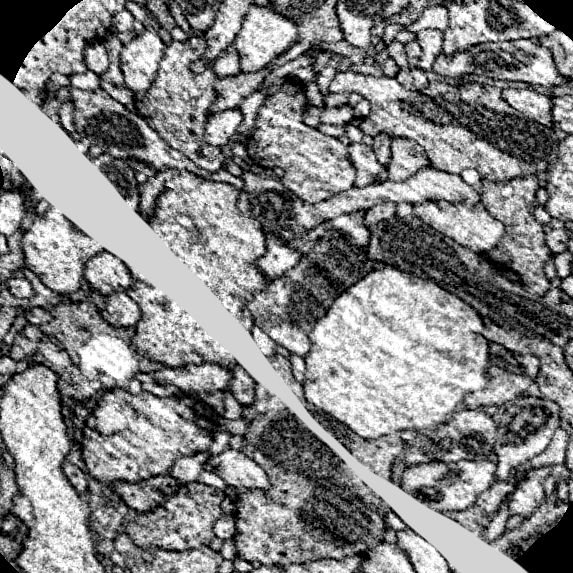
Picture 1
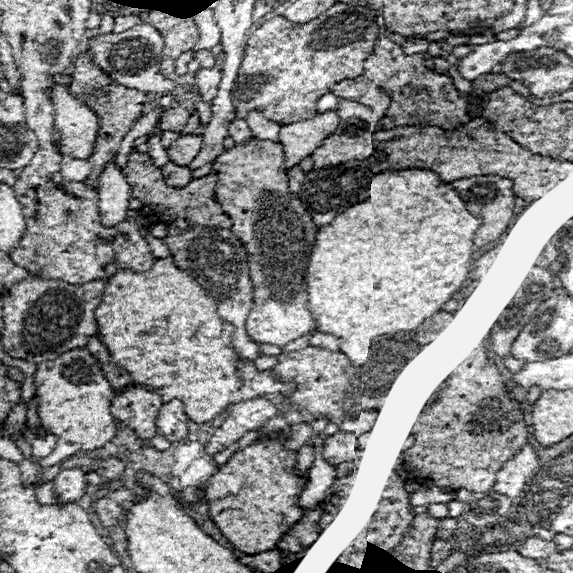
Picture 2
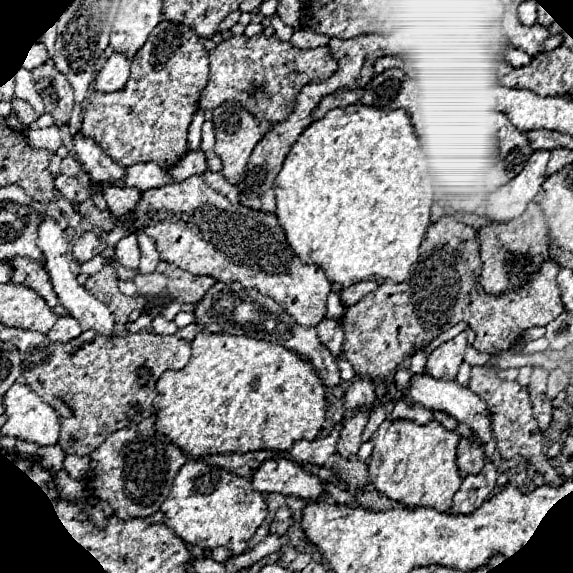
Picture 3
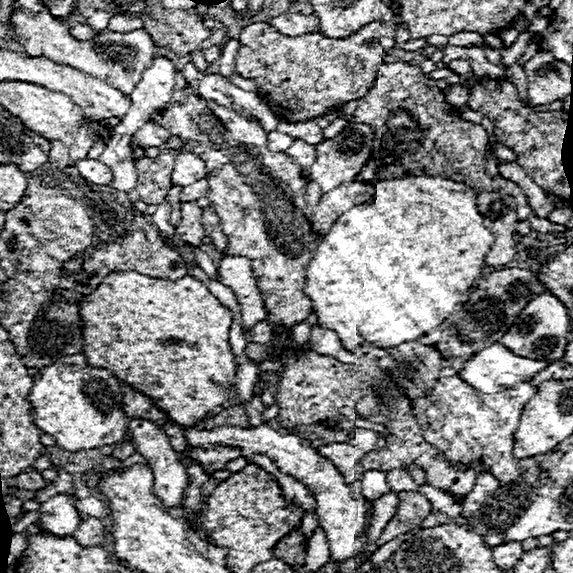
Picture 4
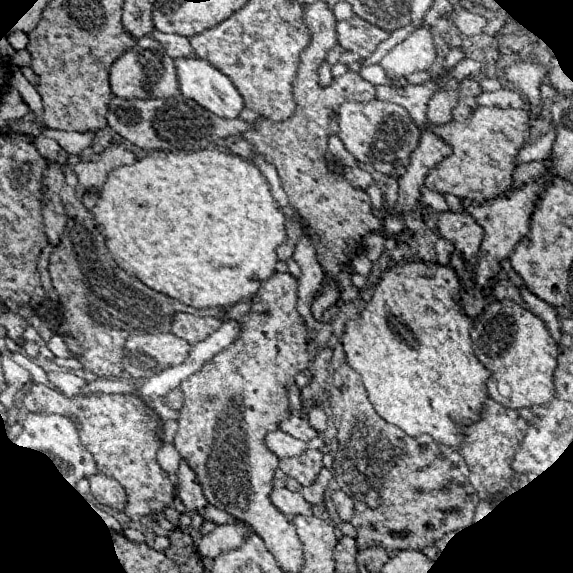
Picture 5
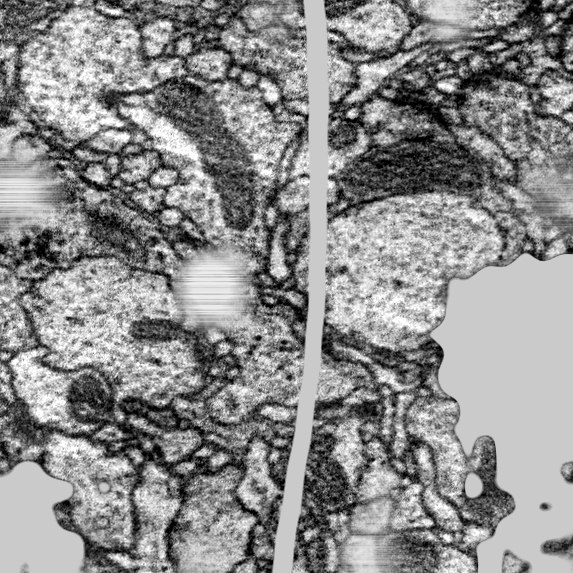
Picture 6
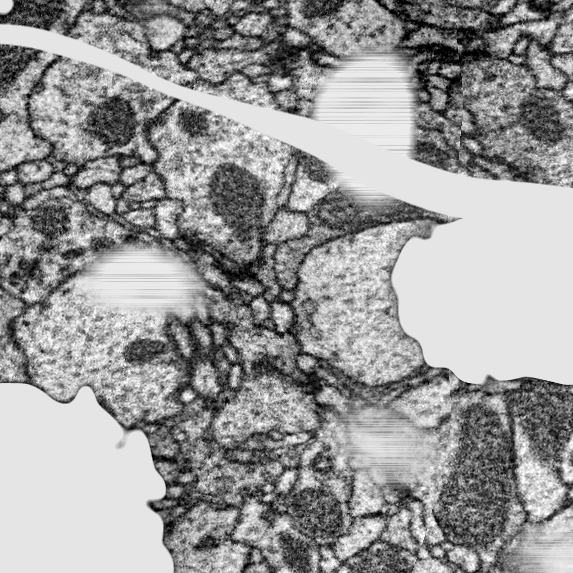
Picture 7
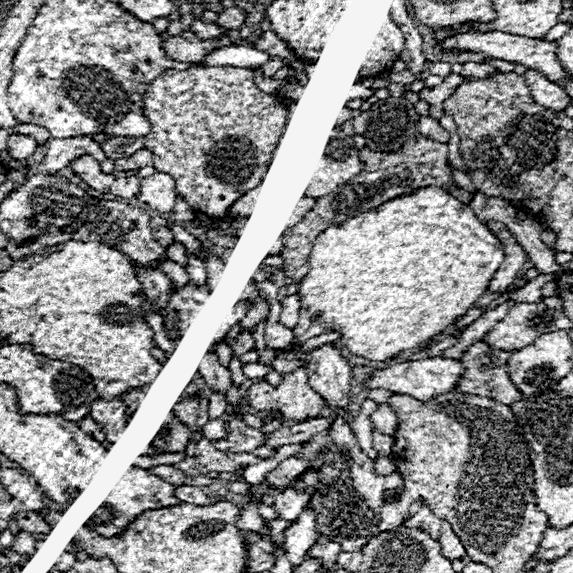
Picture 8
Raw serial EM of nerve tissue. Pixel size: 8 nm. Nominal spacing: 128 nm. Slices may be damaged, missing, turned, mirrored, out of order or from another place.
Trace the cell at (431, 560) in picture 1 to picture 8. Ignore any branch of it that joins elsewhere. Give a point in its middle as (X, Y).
(421, 380)

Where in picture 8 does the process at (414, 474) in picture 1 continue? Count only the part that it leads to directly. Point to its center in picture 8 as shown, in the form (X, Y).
(537, 367)

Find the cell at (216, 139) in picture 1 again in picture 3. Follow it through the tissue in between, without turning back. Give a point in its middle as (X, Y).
(94, 315)

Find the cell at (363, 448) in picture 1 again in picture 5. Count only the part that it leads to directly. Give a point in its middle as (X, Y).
(337, 214)

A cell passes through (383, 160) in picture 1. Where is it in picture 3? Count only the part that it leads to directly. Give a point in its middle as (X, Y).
(121, 201)

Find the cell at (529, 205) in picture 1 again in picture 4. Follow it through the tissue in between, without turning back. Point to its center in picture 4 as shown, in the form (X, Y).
(416, 133)

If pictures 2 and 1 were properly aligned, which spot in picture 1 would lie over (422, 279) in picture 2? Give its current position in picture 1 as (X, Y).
(392, 399)

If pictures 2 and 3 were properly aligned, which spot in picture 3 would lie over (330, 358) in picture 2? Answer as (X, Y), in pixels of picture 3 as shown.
(378, 296)

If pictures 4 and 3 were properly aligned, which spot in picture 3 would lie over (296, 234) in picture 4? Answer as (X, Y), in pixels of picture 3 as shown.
(250, 235)

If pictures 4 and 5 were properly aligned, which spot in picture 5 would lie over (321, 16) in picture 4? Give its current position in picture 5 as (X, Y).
(69, 467)

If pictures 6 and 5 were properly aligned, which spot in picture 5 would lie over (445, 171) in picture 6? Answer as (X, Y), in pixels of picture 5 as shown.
(101, 270)

